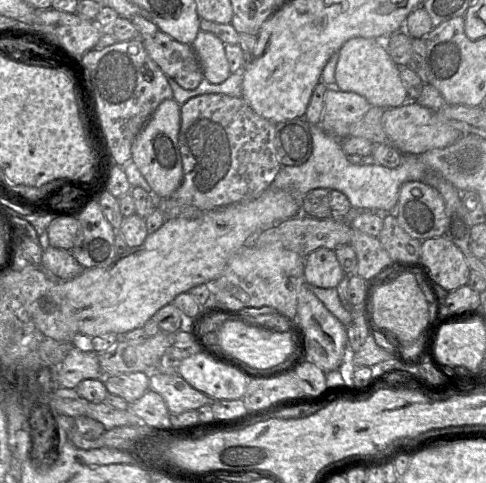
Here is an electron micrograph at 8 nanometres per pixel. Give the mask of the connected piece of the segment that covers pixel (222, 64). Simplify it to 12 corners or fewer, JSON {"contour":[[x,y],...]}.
{"contour":[[199,31],[192,43],[203,77],[230,76],[225,44]]}

